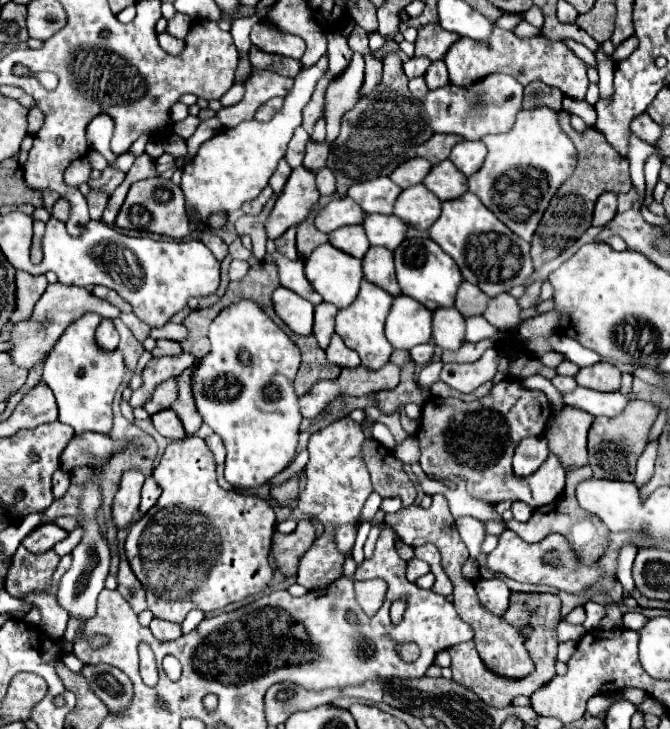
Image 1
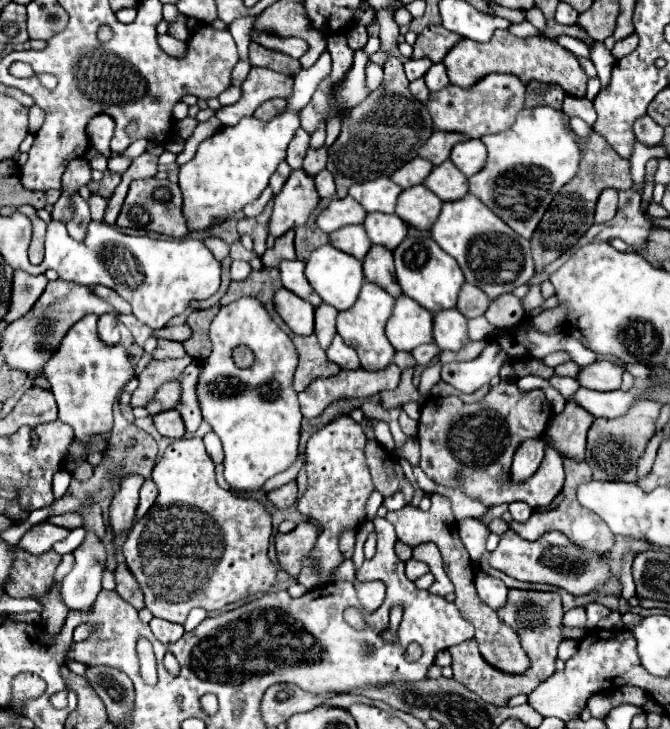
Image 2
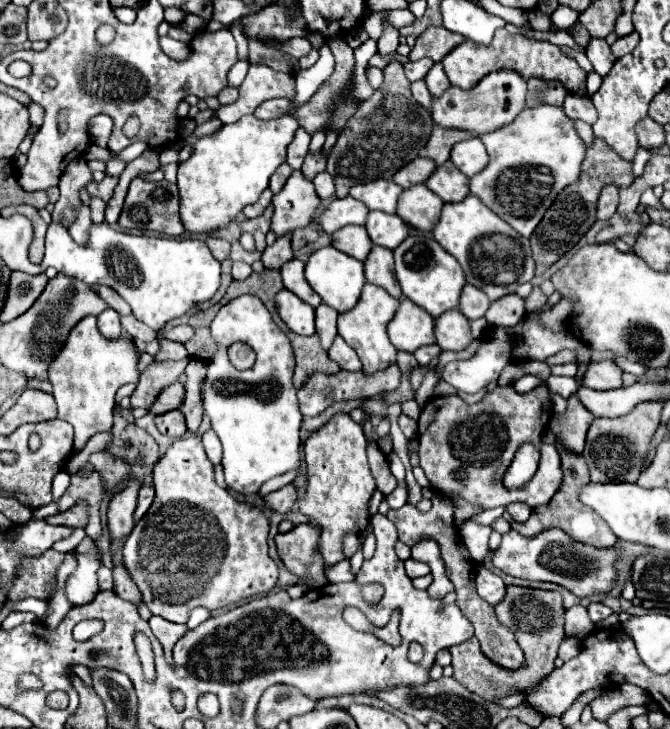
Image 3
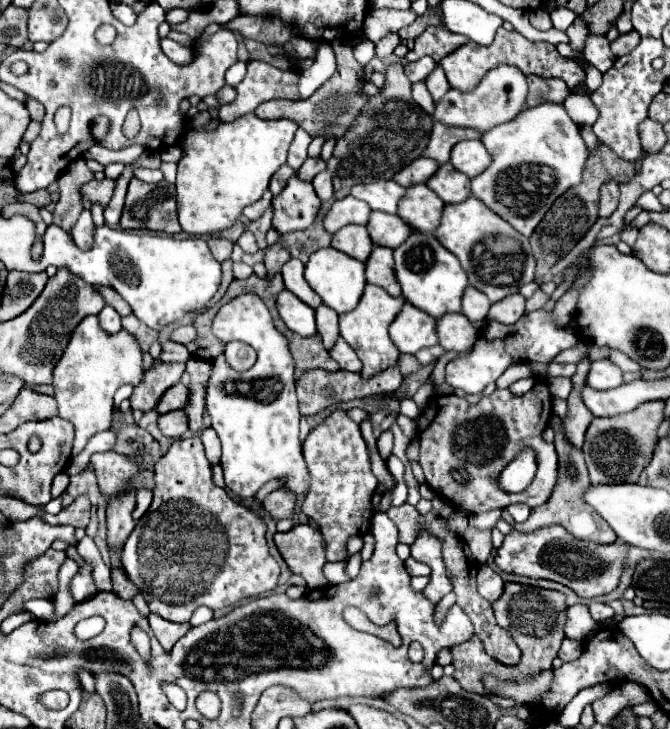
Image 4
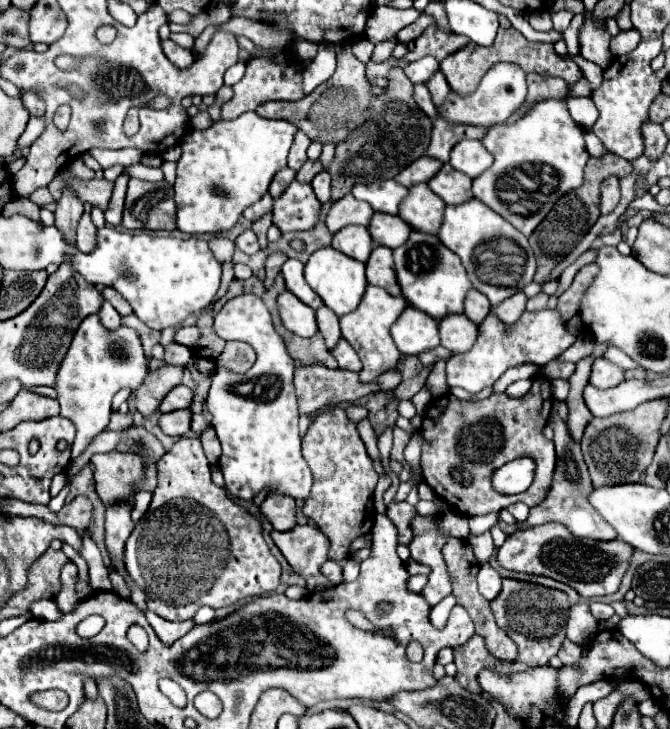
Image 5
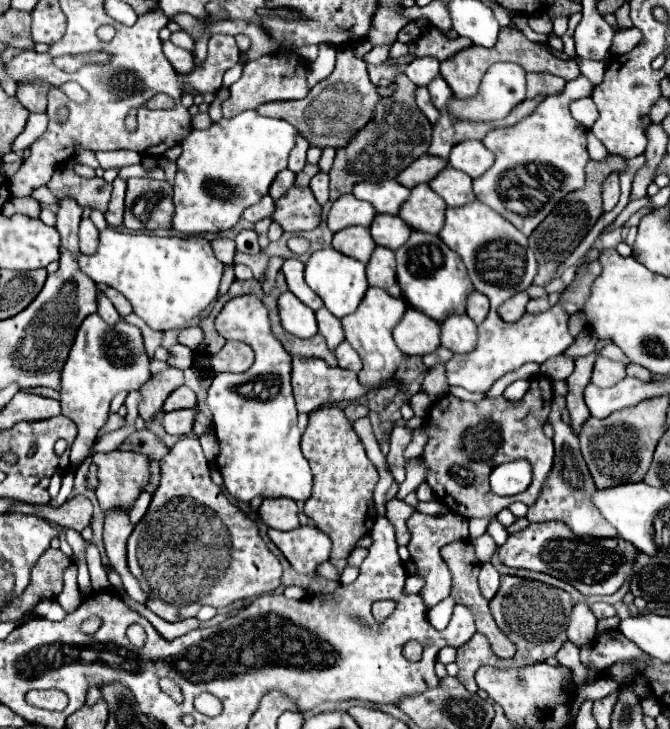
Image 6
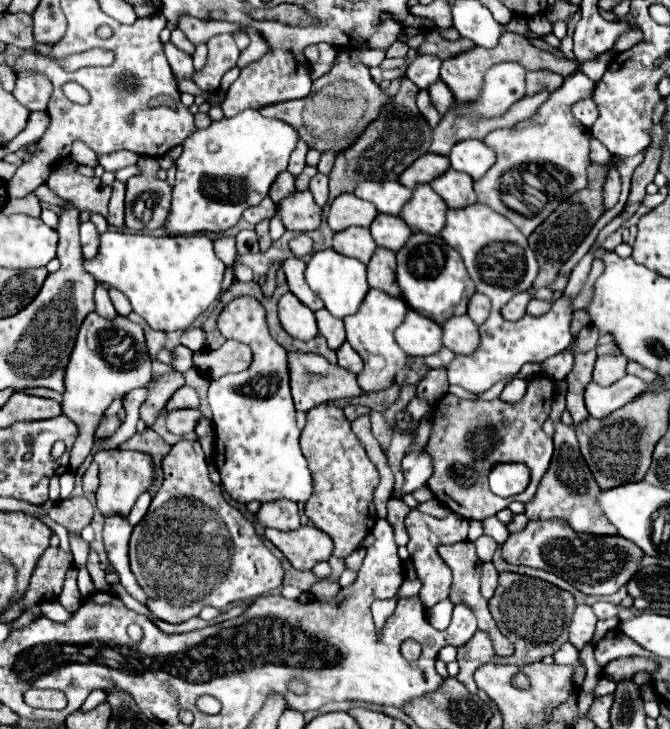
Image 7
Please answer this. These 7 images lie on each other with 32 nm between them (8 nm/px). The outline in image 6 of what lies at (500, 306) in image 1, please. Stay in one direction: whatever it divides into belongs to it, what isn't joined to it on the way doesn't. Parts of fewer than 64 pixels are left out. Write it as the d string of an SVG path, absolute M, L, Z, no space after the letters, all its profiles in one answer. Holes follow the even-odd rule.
M518 292L516 296L512 296L510 300L506 300L502 306L500 306L500 316L506 320L506 322L516 322L524 316L526 312L526 304L528 304L530 296L526 292Z

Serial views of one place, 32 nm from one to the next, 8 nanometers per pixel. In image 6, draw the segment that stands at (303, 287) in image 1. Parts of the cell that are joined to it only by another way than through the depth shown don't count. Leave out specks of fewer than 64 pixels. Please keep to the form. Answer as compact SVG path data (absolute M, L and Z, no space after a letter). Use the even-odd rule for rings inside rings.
M286 260L282 266L282 272L286 276L288 288L294 296L298 296L300 302L304 302L308 308L318 310L324 306L324 302L320 300L320 296L316 292L310 290L310 286L304 280L304 264L300 260Z

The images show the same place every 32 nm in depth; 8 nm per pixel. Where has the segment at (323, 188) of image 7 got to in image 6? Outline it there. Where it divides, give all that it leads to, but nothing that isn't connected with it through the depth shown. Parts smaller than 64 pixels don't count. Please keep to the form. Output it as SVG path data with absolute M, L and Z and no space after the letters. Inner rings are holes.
M318 172L318 174L310 180L310 190L312 190L314 198L318 200L318 204L326 204L326 202L328 202L328 174Z

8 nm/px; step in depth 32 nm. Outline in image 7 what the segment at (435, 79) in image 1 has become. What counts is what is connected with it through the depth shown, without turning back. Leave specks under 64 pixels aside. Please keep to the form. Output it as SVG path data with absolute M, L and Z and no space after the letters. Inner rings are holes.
M438 80L438 82L436 82L428 92L430 92L432 104L436 106L436 110L438 110L440 114L446 114L448 108L454 104L454 96L452 96L450 88L448 88L442 80Z

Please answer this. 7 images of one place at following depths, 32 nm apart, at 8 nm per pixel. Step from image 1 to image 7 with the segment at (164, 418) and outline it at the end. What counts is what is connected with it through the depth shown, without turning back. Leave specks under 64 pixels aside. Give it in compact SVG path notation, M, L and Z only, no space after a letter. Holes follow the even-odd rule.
M172 410L166 416L166 428L172 434L188 436L188 434L194 432L200 418L202 418L200 410Z

